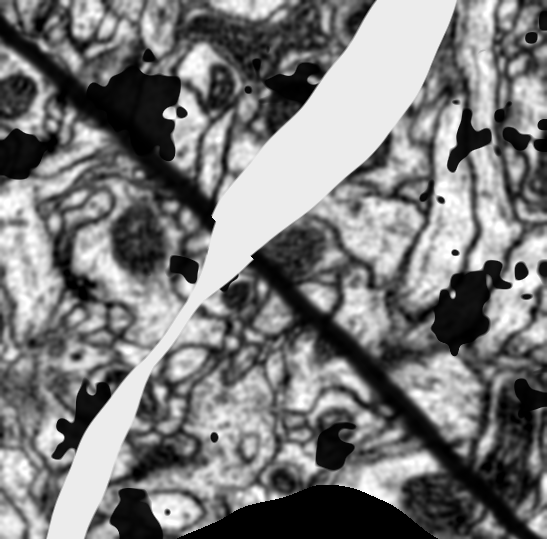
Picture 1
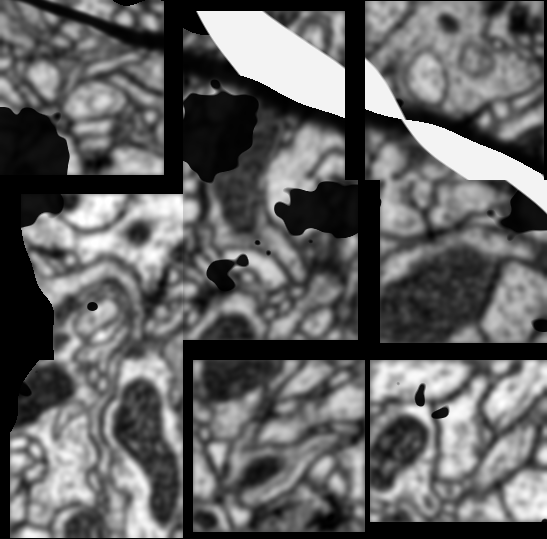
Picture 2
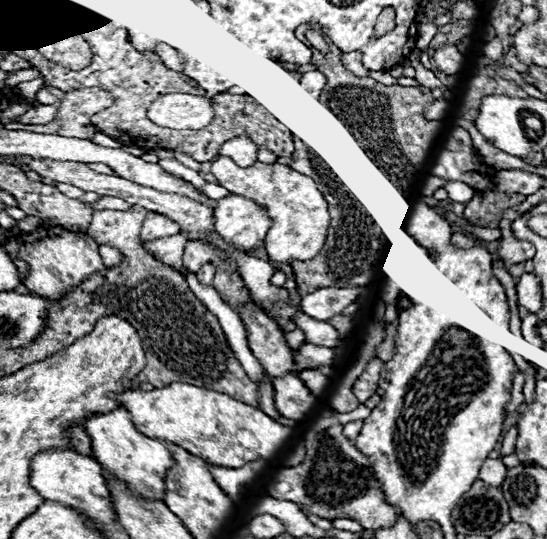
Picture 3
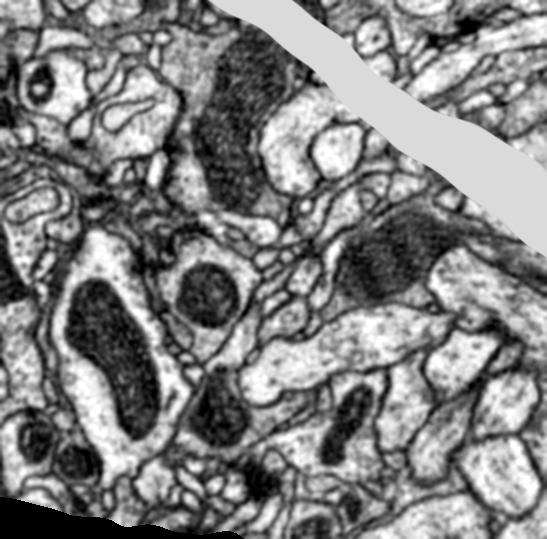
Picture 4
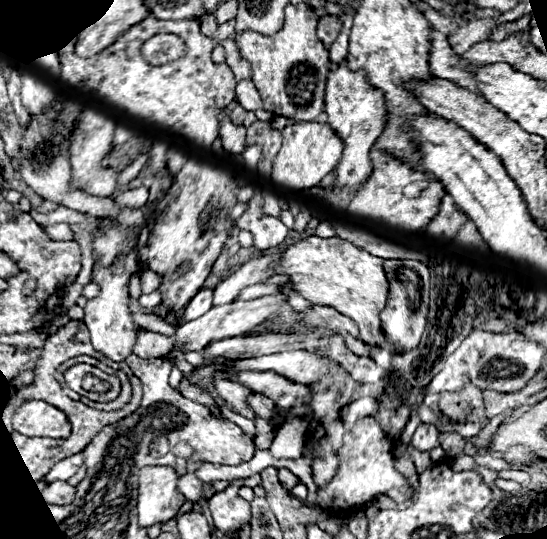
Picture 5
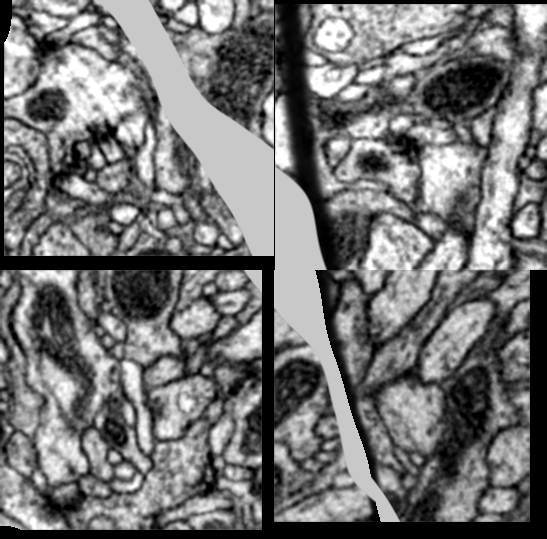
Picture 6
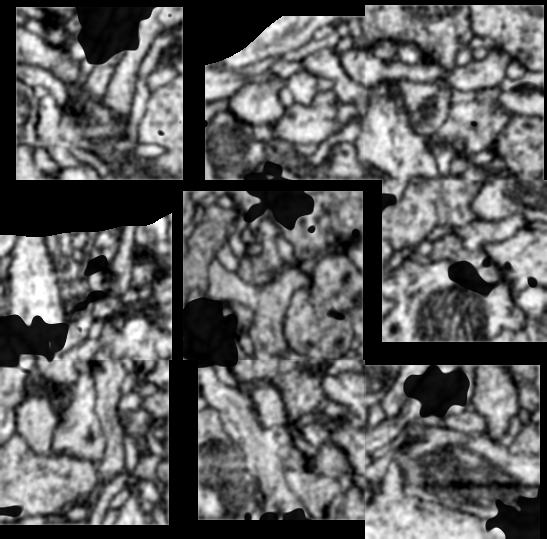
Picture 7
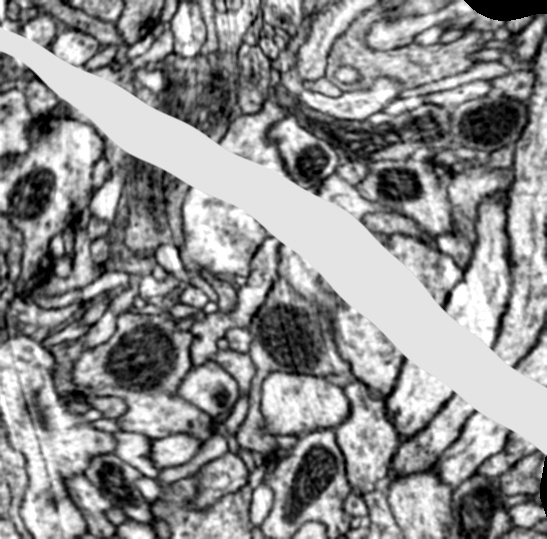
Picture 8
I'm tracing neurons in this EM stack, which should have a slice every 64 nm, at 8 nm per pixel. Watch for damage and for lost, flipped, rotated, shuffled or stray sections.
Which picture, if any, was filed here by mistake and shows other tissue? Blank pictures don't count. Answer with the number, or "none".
7

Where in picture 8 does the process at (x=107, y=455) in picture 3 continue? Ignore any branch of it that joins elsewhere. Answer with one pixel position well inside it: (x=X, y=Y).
(x=472, y=322)

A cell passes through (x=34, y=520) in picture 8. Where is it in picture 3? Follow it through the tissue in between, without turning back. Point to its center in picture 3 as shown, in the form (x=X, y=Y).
(x=442, y=395)

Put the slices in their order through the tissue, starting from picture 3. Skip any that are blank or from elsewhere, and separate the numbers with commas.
3, 4, 2, 6, 8, 1, 5

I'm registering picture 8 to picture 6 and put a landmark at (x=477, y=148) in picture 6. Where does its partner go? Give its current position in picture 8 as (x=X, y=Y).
(x=505, y=173)

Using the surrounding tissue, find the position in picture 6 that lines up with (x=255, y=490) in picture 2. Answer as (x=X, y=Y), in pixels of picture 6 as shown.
(x=160, y=426)

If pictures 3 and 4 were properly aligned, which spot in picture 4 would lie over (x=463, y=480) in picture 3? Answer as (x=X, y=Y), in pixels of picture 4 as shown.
(x=93, y=428)

